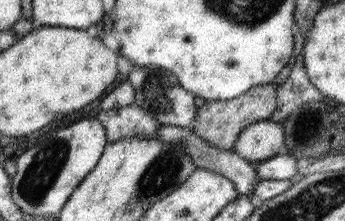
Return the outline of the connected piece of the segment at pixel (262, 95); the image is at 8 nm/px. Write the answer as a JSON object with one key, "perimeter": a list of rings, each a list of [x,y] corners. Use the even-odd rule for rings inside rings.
{"perimeter":[[[274,84],[261,85],[249,89],[241,97],[225,101],[211,102],[206,101],[203,107],[196,113],[197,134],[201,139],[207,141],[209,145],[217,147],[223,151],[234,151],[237,137],[250,123],[261,122],[269,119],[273,111],[277,109],[277,87]]]}

